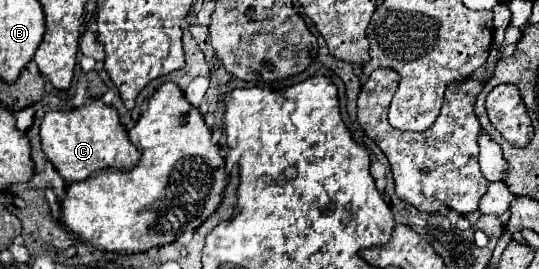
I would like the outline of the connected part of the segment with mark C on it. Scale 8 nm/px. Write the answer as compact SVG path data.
M100 99L72 111L46 113L40 125L40 137L44 155L68 185L84 181L102 169L134 169L140 161L140 151L130 143L116 109L104 105Z

